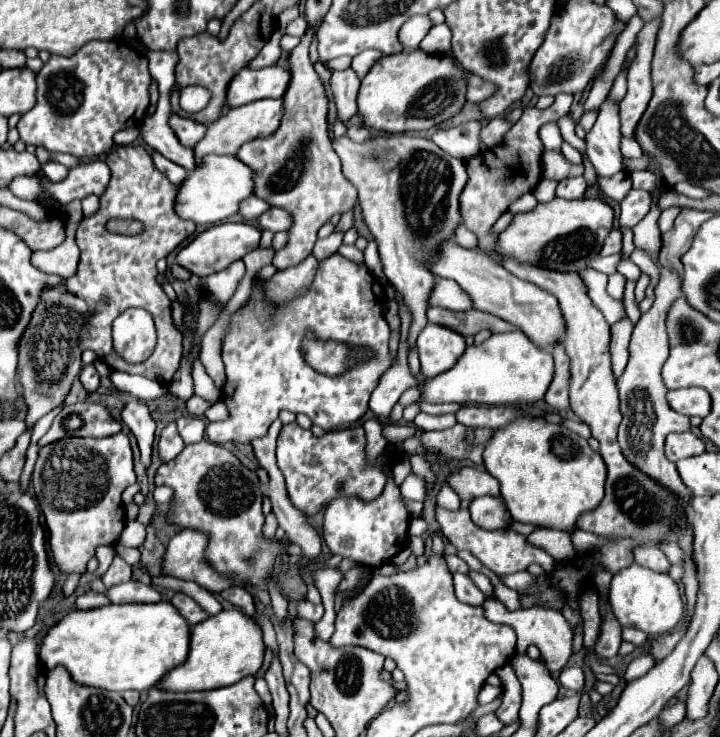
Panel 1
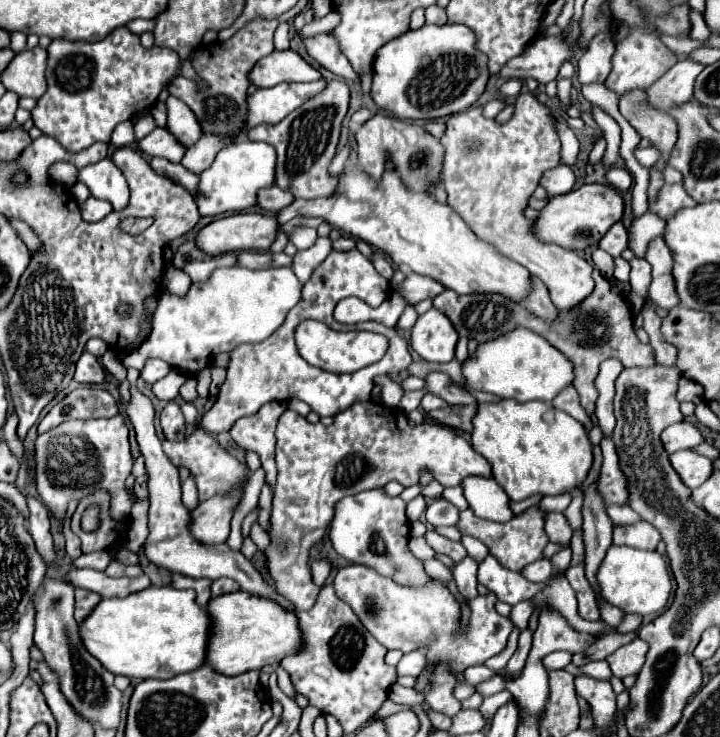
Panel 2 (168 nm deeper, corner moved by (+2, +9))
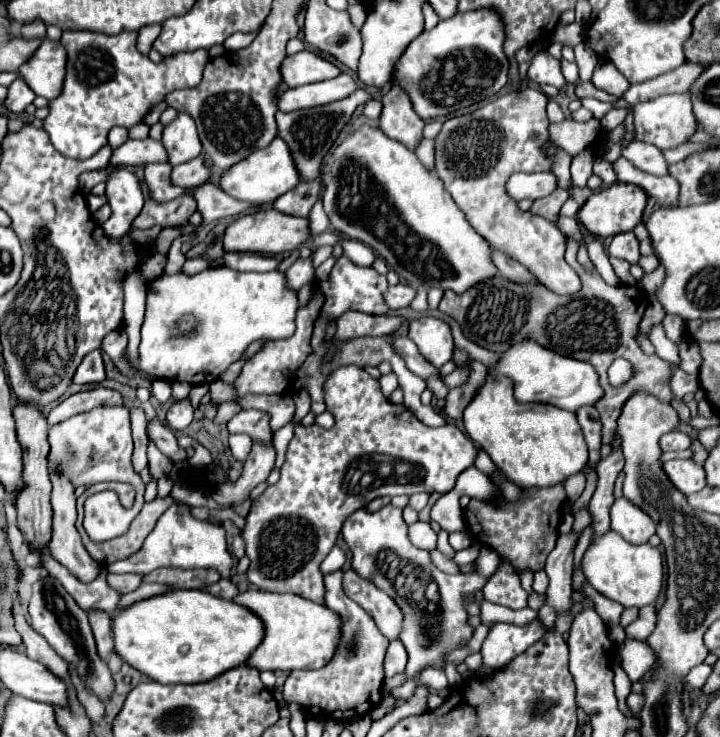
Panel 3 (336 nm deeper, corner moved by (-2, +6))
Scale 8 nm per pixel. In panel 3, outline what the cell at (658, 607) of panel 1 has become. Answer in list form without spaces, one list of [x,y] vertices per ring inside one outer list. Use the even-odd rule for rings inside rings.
[[[613,530],[607,532],[603,538],[597,538],[585,552],[583,572],[587,582],[601,592],[603,596],[619,602],[623,608],[645,608],[655,604],[657,596],[663,588],[663,556],[657,548],[649,544],[629,544]]]

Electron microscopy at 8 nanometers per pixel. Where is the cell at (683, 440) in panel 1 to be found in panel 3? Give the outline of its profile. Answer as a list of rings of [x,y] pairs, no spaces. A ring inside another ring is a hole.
[[[673,430],[665,436],[661,436],[661,450],[667,452],[667,450],[687,450],[691,448],[691,436],[687,432],[681,432],[681,430]]]

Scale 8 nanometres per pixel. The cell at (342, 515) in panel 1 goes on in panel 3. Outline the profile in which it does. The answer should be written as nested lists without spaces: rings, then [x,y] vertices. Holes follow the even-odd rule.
[[[391,504],[383,506],[377,512],[369,512],[365,508],[353,512],[345,520],[341,536],[353,552],[353,568],[367,580],[373,580],[375,586],[391,594],[391,598],[395,598],[405,614],[401,642],[409,654],[405,670],[409,678],[413,678],[421,668],[439,668],[447,652],[457,648],[461,640],[471,638],[473,628],[467,626],[467,612],[461,598],[463,594],[481,590],[487,580],[499,570],[501,558],[499,554],[495,554],[495,550],[483,546],[473,572],[445,574],[437,566],[433,566],[427,550],[415,548],[411,544],[401,508],[395,508]],[[371,532],[375,532],[377,536],[371,536]]]

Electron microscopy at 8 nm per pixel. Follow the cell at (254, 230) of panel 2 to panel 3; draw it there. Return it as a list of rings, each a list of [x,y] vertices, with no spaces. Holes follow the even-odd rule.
[[[273,208],[245,214],[231,222],[223,234],[223,250],[225,252],[255,252],[255,254],[283,254],[291,252],[297,246],[305,244],[309,240],[309,228],[307,218],[295,218],[281,214]]]

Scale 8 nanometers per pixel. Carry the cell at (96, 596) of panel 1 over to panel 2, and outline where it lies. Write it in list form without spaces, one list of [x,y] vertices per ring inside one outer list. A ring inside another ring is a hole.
[[[75,589],[75,619],[79,623],[83,619],[87,619],[87,613],[91,613],[99,601],[101,601],[101,597],[97,593],[85,591],[85,589]]]

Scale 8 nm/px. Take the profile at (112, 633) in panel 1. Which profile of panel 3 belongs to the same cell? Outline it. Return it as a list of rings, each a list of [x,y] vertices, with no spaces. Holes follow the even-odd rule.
[[[169,590],[135,602],[111,618],[113,652],[161,684],[195,684],[231,670],[263,640],[261,620],[247,608],[205,590]]]

